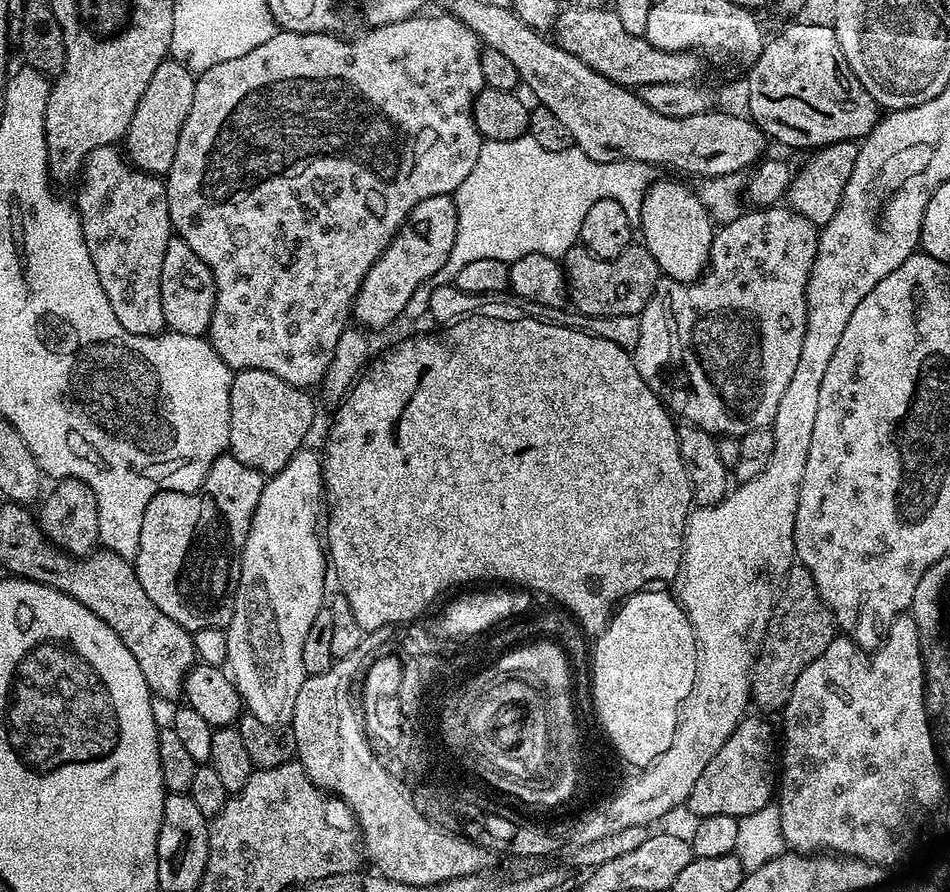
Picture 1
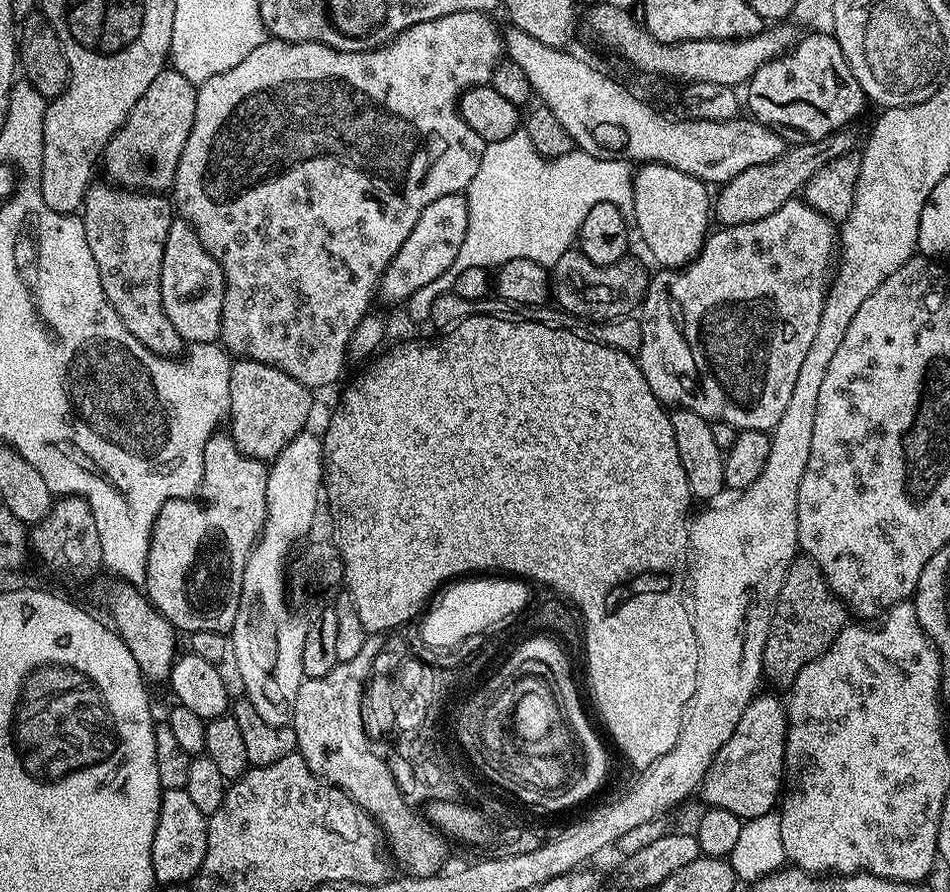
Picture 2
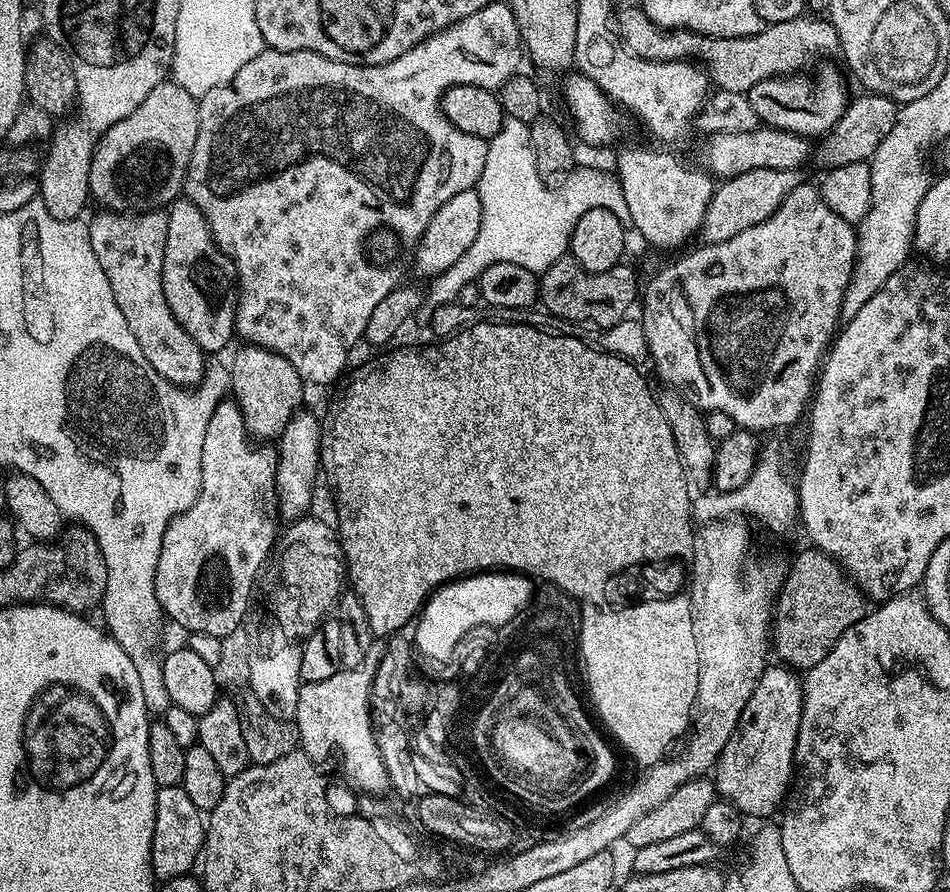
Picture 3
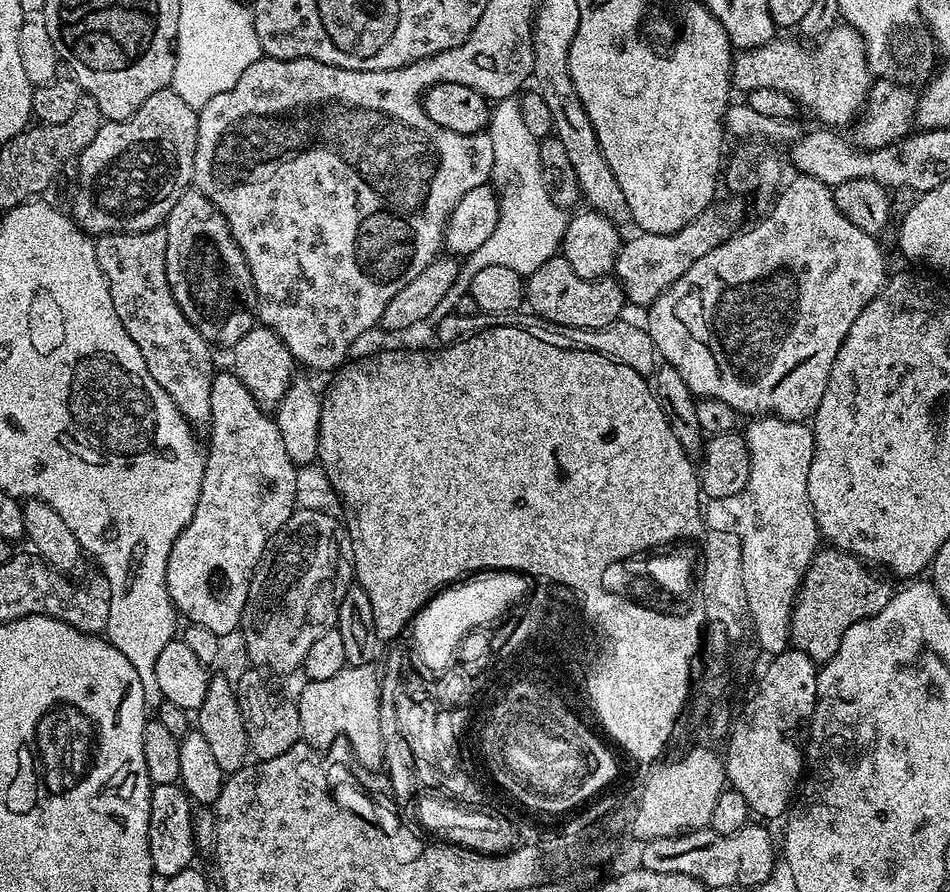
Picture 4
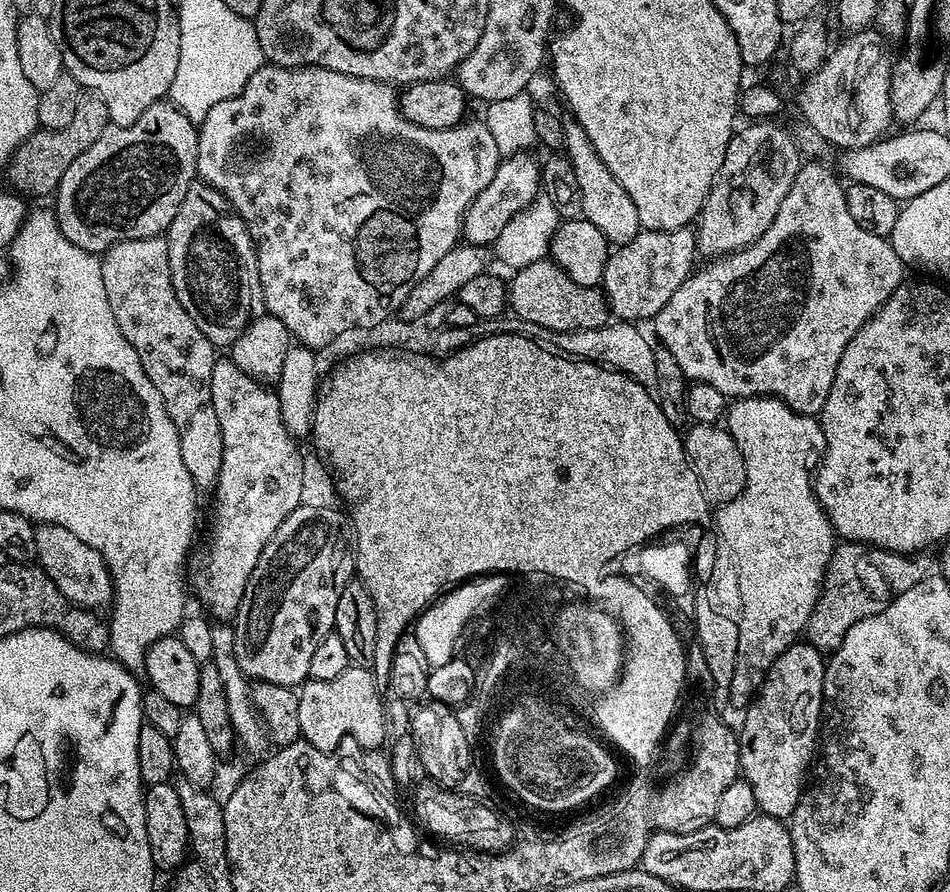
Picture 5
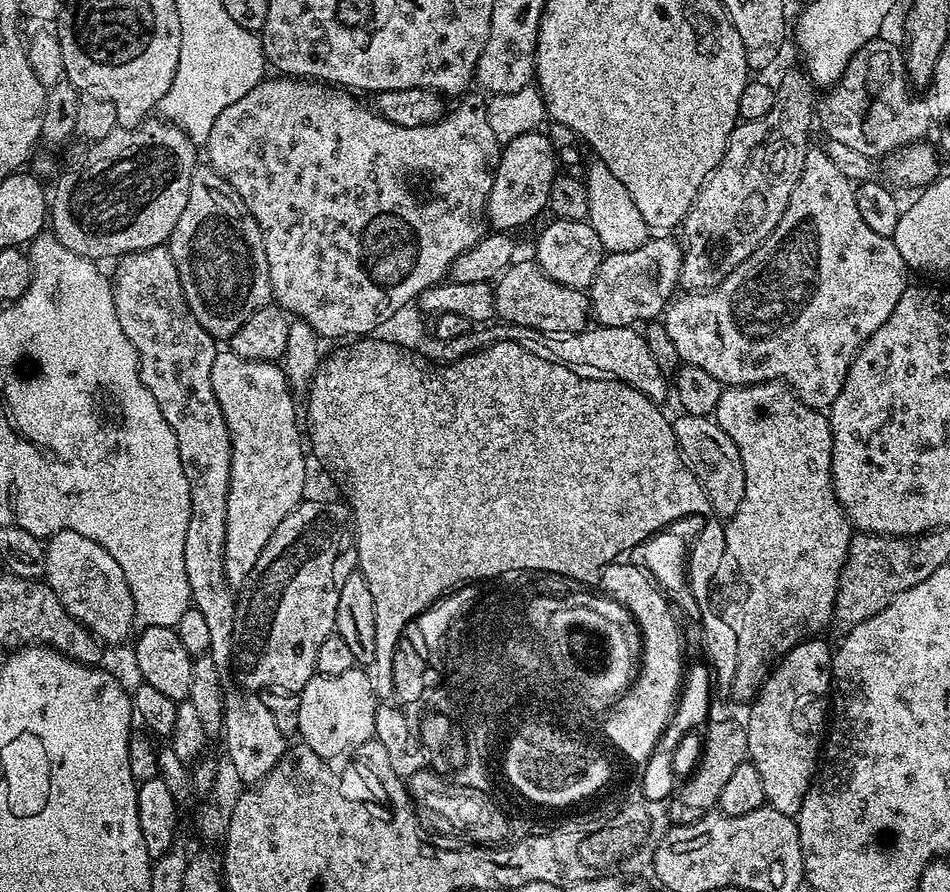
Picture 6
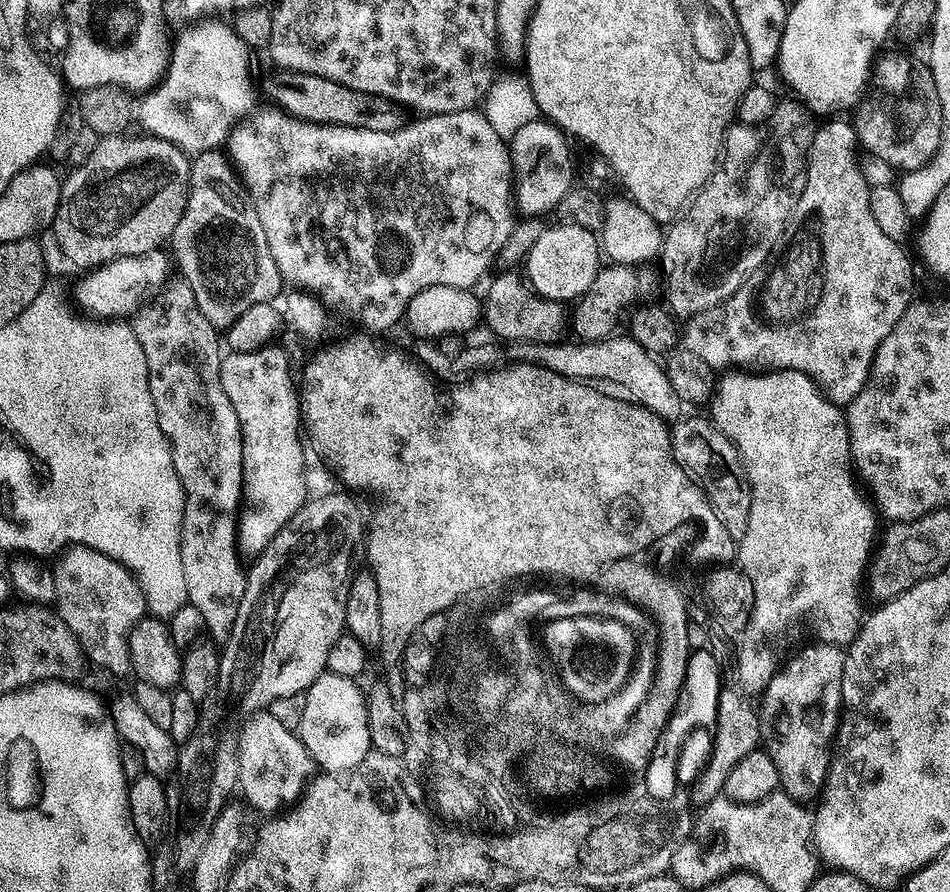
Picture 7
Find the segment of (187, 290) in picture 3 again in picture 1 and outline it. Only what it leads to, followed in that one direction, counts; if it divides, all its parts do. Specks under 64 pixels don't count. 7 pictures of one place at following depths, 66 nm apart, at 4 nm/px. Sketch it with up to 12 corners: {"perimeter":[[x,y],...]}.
{"perimeter":[[186,242],[162,258],[162,314],[204,336],[216,301],[210,268]]}

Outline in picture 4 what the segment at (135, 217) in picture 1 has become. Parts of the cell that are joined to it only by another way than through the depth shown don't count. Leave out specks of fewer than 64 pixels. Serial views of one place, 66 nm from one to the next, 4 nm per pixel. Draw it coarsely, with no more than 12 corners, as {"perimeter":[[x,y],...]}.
{"perimeter":[[166,230],[95,237],[146,370],[208,424],[212,352],[166,278]]}

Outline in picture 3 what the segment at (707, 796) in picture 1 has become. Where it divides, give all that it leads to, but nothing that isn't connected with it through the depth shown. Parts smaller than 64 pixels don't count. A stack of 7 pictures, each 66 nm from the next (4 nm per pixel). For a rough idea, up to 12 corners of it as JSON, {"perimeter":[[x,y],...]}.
{"perimeter":[[765,667],[716,759],[723,799],[775,817],[794,779],[801,677]]}

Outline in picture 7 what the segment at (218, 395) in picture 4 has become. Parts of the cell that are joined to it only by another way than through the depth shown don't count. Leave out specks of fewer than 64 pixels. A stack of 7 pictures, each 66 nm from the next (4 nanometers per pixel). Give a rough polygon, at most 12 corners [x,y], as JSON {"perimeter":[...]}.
{"perimeter":[[276,347],[229,351],[236,543],[260,556],[308,500],[300,397]]}

